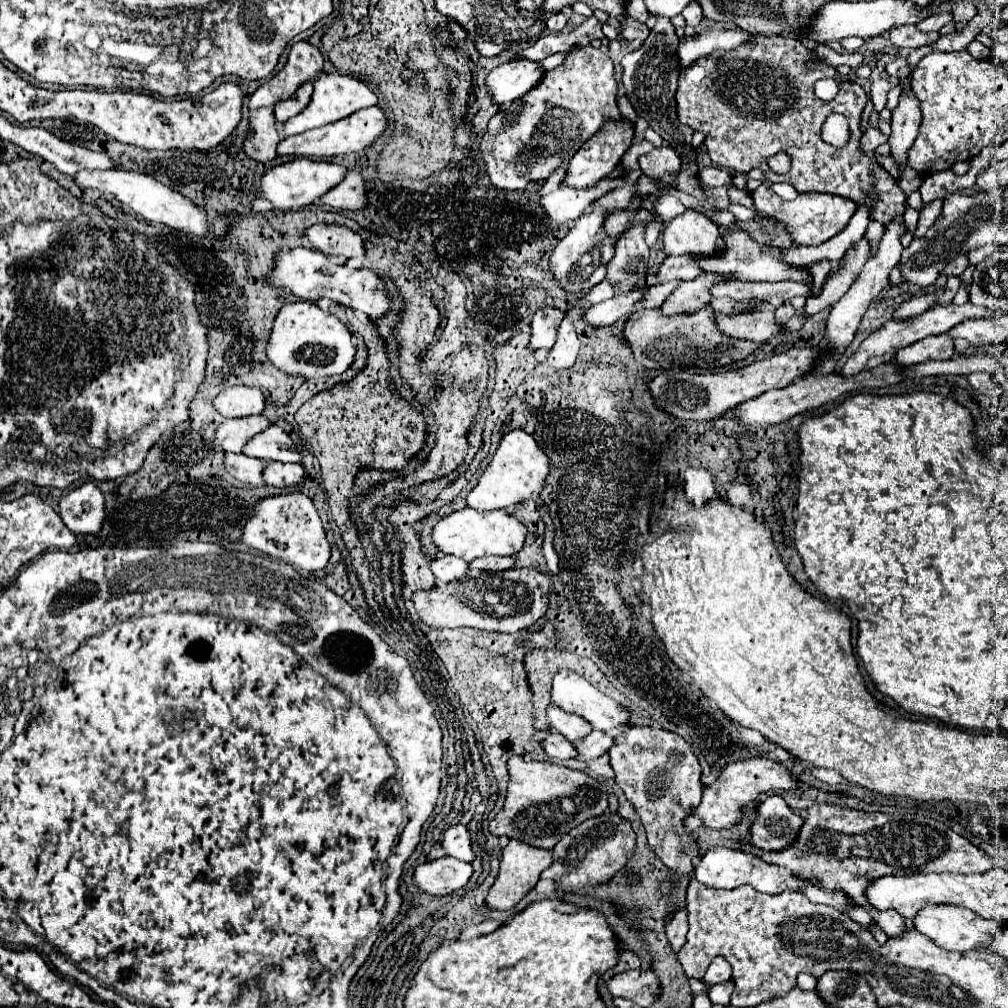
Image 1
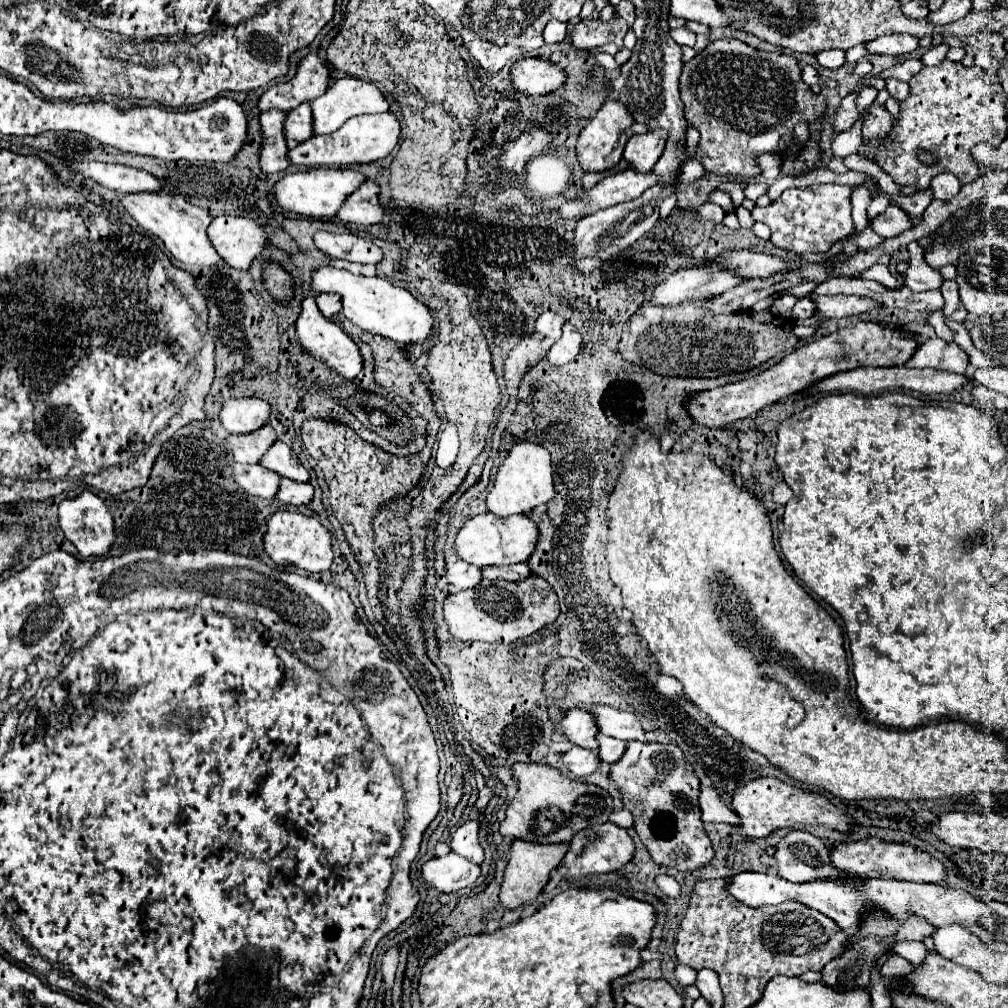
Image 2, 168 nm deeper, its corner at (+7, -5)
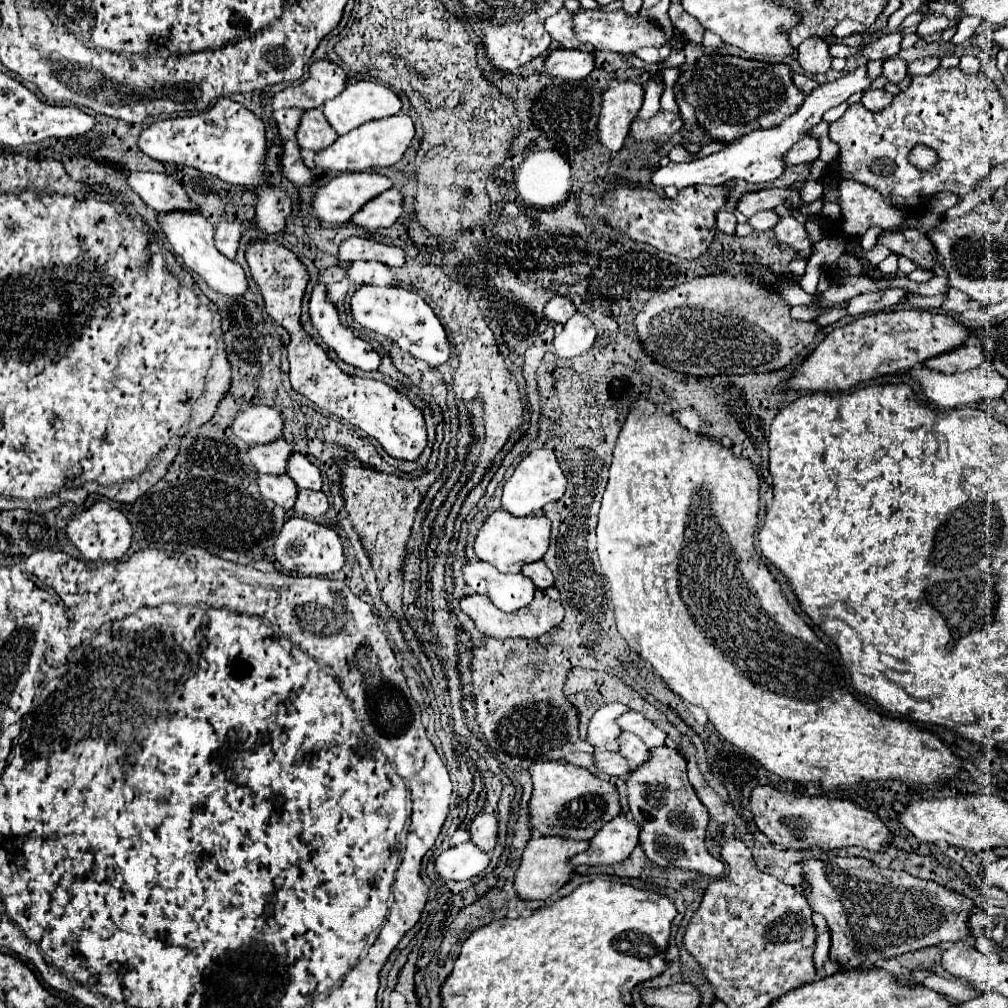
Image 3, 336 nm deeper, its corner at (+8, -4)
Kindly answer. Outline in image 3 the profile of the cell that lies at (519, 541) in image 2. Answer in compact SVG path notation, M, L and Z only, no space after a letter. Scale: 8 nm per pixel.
M504 509L494 511L480 527L474 553L480 561L492 563L500 573L520 573L522 565L540 561L550 545L550 519L548 517L514 517Z

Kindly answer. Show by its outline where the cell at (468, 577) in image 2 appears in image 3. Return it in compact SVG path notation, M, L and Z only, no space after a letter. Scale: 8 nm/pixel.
M468 561L462 567L462 579L466 583L464 591L466 595L470 593L480 593L488 595L494 605L502 611L516 611L520 607L526 607L534 595L534 583L516 573L516 575L506 575L498 573L494 565L486 561Z

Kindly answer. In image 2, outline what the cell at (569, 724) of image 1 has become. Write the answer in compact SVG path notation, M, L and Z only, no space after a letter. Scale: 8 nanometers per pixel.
M573 708L563 718L563 732L565 736L581 748L597 750L599 742L595 736L599 734L599 726L595 724L595 716L587 708Z

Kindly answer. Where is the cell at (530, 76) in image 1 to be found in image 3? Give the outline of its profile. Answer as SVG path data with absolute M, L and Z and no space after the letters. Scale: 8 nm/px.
M556 49L544 59L544 73L548 77L562 77L568 81L584 79L594 69L594 55L586 51Z

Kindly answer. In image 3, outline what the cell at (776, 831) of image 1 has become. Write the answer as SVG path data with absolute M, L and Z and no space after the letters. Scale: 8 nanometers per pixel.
M832 857L832 859L804 859L800 861L800 869L804 875L804 895L810 903L810 907L824 915L830 935L832 935L832 947L830 947L830 959L836 961L846 971L866 971L876 967L876 961L892 959L902 953L910 953L916 949L932 947L942 941L958 941L966 939L970 933L966 931L966 919L970 917L970 909L974 903L958 895L934 881L918 879L908 875L906 871L892 871L882 869L876 863L862 859L862 857Z

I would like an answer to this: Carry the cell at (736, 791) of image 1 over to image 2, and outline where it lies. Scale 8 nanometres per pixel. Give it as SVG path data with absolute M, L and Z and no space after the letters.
M757 778L745 786L739 786L733 794L733 808L741 816L741 832L751 838L765 838L771 832L779 828L795 828L801 824L819 824L843 834L853 832L855 820L847 816L841 808L833 806L825 796L821 794L805 794L803 790L783 784L777 778Z

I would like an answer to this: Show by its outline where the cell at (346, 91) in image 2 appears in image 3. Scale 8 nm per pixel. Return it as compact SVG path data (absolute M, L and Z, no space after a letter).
M356 81L356 83L348 83L346 89L338 97L324 103L324 117L338 135L344 135L366 121L396 115L400 111L400 107L402 107L402 103L396 97L396 93L386 89L384 85L378 85L372 81Z

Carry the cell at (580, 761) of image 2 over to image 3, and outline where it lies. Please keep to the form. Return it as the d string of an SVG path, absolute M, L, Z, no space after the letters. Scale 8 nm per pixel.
M594 751L594 765L598 771L614 775L614 777L626 777L630 773L630 767L620 753Z

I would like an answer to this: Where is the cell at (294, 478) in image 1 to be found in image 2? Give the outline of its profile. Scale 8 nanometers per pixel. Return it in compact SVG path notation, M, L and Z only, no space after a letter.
M283 478L281 488L279 488L275 498L283 504L291 504L297 508L309 506L309 502L313 500L313 486L311 484L299 484L299 482Z

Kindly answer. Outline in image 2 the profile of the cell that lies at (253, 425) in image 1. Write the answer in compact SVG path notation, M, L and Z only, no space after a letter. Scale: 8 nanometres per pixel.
M265 424L263 428L251 434L229 436L229 446L233 450L233 456L237 462L243 462L243 464L259 464L267 448L271 448L271 444L275 442L277 442L277 434L269 424Z

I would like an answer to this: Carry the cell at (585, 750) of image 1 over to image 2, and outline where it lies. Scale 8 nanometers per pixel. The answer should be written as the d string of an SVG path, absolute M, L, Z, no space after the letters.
M599 734L597 740L599 740L599 750L597 750L597 752L599 752L599 758L601 758L603 762L613 764L615 760L619 760L619 758L623 756L623 752L625 752L625 744L627 744L627 742L623 742L623 740L615 740L615 738L605 736L605 734Z

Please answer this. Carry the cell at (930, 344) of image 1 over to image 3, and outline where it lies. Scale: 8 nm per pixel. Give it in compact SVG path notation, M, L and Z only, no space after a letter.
M958 345L946 353L934 355L926 359L922 365L936 371L968 371L986 363L986 355L982 355L982 345Z

